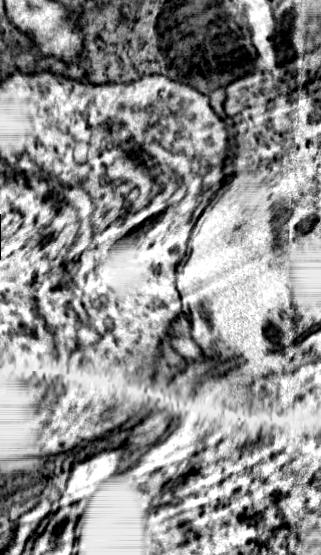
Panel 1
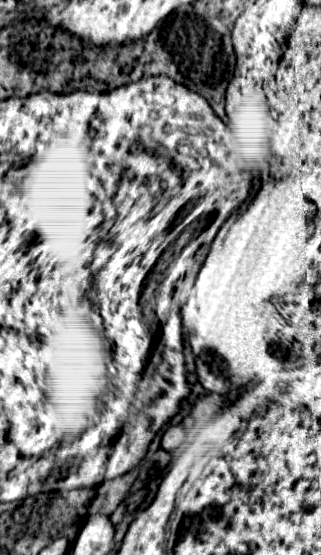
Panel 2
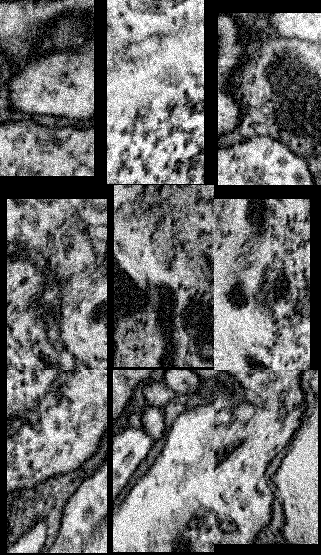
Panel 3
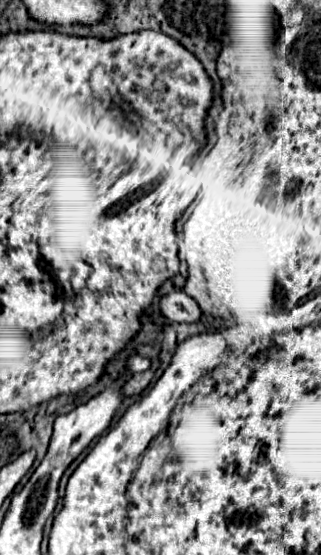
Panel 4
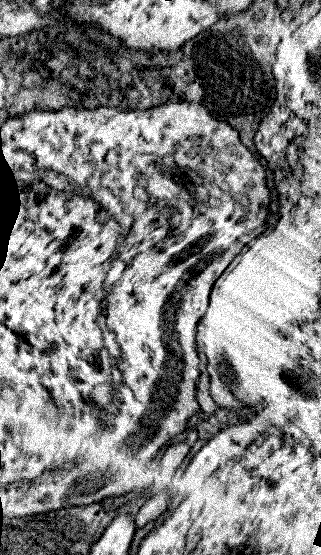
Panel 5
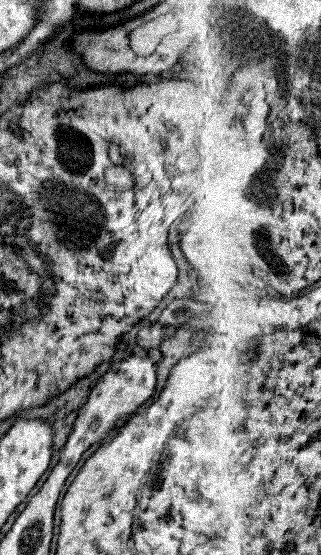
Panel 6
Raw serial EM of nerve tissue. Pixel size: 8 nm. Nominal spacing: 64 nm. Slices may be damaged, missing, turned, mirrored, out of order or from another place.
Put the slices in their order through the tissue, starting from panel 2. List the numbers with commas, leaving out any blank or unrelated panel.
2, 5, 1, 4, 3, 6

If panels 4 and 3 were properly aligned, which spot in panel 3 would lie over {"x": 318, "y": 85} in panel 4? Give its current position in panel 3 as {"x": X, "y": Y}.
{"x": 213, "y": 344}

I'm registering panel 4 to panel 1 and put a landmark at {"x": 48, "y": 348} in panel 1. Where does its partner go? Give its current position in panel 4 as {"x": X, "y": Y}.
{"x": 47, "y": 298}

